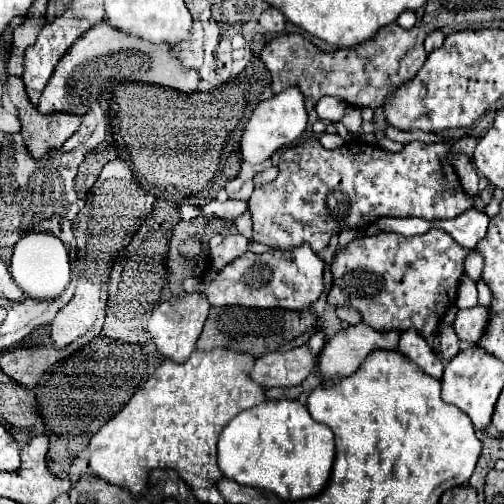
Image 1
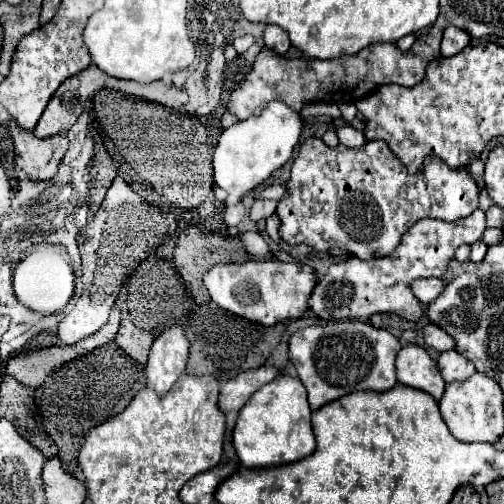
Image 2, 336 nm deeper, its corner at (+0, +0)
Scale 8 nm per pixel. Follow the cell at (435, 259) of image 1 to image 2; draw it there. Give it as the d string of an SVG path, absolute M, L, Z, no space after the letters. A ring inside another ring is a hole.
M482 210L456 220L418 220L414 222L402 236L398 248L376 260L360 260L358 256L350 256L346 262L336 262L328 268L326 276L316 284L308 306L314 310L318 318L326 320L342 320L356 318L366 320L378 312L394 312L400 318L410 322L418 322L424 314L422 302L412 294L410 284L418 278L444 276L454 252L460 244L474 244L480 240L486 228L486 216Z

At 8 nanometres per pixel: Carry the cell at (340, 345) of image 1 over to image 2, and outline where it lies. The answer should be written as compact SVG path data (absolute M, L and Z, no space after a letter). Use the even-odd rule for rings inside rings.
M362 320L308 326L290 336L290 360L308 390L312 410L350 392L392 388L396 384L394 358L400 348L400 340L388 330L374 328Z

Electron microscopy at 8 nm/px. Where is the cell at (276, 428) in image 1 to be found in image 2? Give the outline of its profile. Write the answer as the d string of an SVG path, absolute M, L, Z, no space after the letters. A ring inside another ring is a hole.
M286 374L276 376L270 384L262 386L240 410L232 446L244 468L274 468L282 464L298 462L316 450L316 440L310 426L310 406L306 400L306 388L298 378Z

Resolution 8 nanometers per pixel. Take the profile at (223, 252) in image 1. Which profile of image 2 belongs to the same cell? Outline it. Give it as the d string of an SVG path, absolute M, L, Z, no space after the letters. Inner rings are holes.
M256 200L254 206L250 208L250 220L252 222L260 222L266 220L268 216L272 216L276 210L276 200Z

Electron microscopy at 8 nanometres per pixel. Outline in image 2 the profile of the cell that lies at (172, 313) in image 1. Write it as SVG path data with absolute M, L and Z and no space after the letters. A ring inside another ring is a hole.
M174 324L166 328L152 344L150 356L146 362L146 378L154 386L154 390L164 396L178 376L186 370L190 342L184 334L184 328Z

